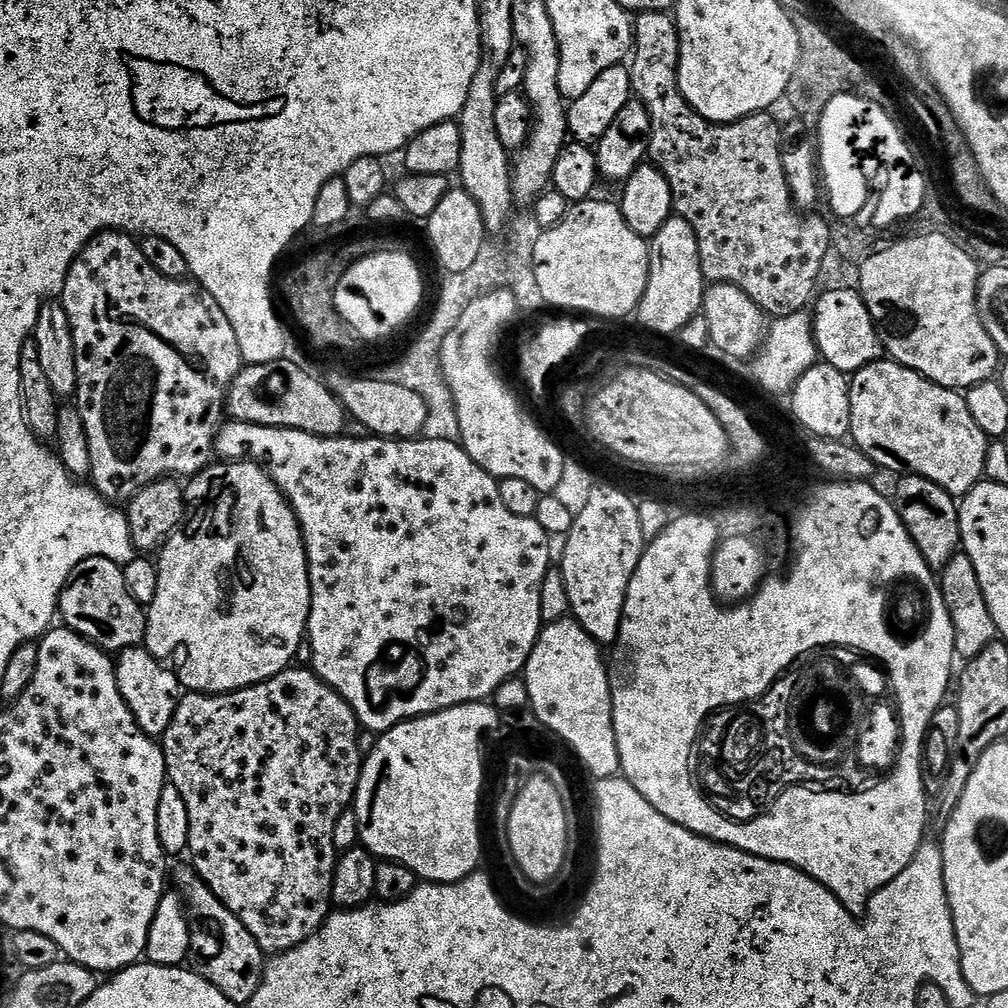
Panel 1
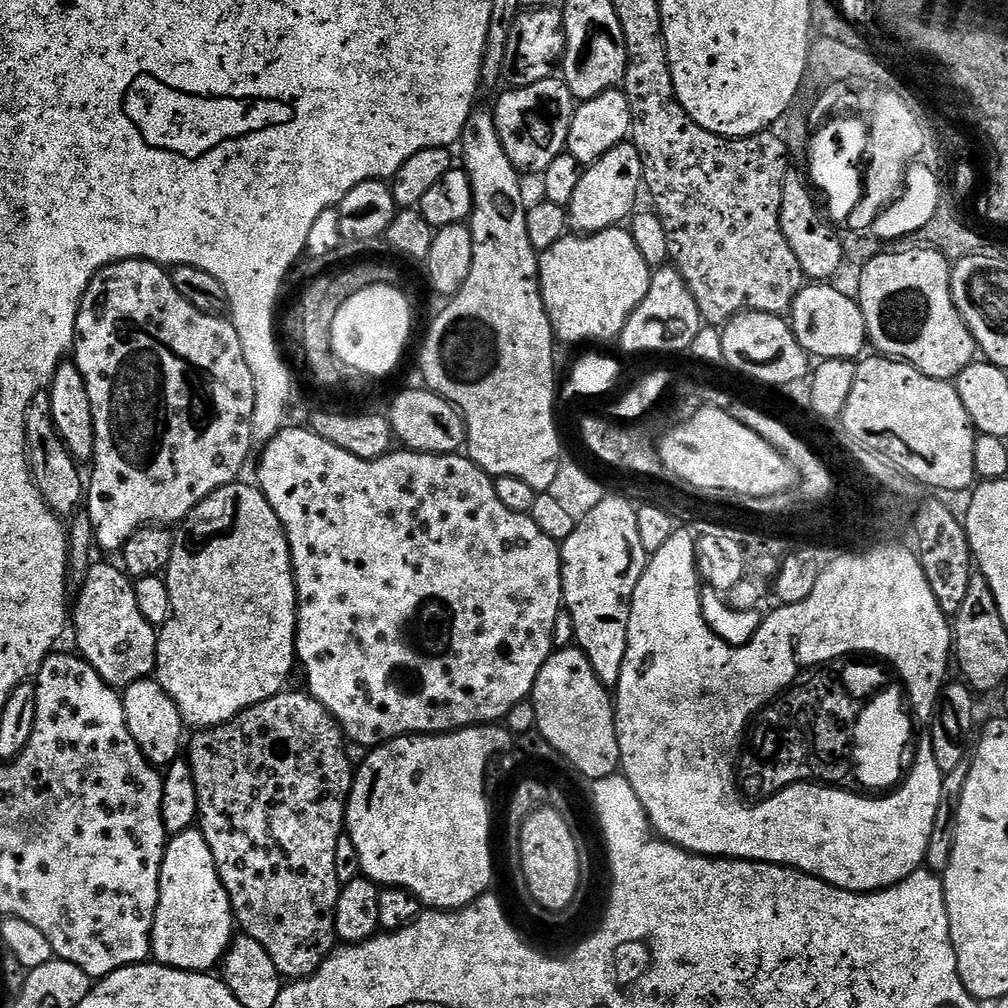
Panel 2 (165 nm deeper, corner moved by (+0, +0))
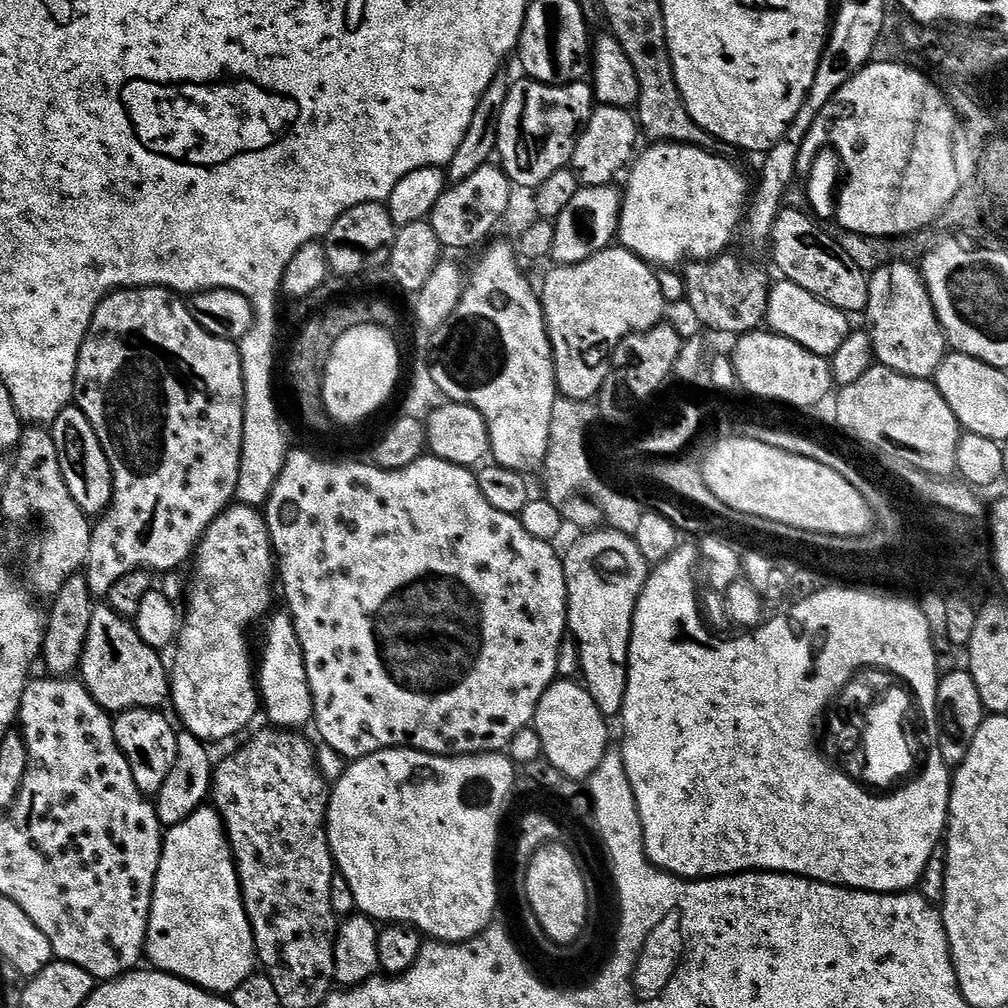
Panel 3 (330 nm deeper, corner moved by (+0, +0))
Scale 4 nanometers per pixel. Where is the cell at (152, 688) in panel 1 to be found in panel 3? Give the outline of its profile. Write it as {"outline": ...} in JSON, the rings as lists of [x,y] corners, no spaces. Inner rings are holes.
{"outline":[[[131,708],[119,713],[112,721],[114,738],[126,762],[130,762],[134,782],[138,790],[149,798],[155,797],[162,790],[162,782],[166,782],[170,770],[174,770],[178,754],[177,725],[172,725],[162,713],[163,711],[155,708]]]}

